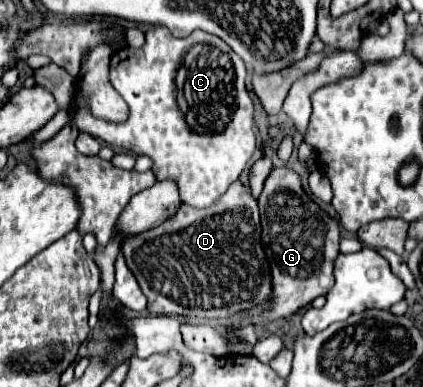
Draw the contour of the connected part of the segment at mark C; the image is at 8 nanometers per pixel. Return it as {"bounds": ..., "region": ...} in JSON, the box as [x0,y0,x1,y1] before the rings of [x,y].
{"bounds":[75,26,259,208],"region":[[[149,26],[145,46],[139,50],[121,48],[111,56],[109,80],[129,106],[129,118],[121,124],[107,122],[79,106],[75,120],[81,132],[101,138],[113,148],[123,148],[135,156],[145,154],[153,160],[153,172],[159,180],[173,178],[179,186],[181,202],[193,208],[209,208],[227,186],[239,178],[253,154],[259,150],[255,134],[255,106],[245,88],[245,62],[219,36],[195,30],[187,38],[175,38],[167,26]]]}

